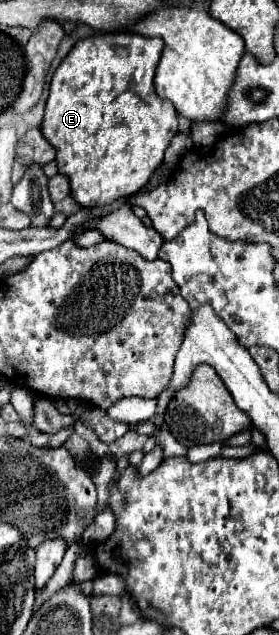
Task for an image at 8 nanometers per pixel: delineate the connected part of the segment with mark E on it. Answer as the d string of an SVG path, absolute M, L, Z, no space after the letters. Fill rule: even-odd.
M95 33L79 39L53 73L45 105L43 135L57 149L59 173L71 181L71 195L79 205L107 205L143 189L161 165L163 153L177 133L177 113L169 101L155 95L153 77L163 53L163 41L137 33Z

